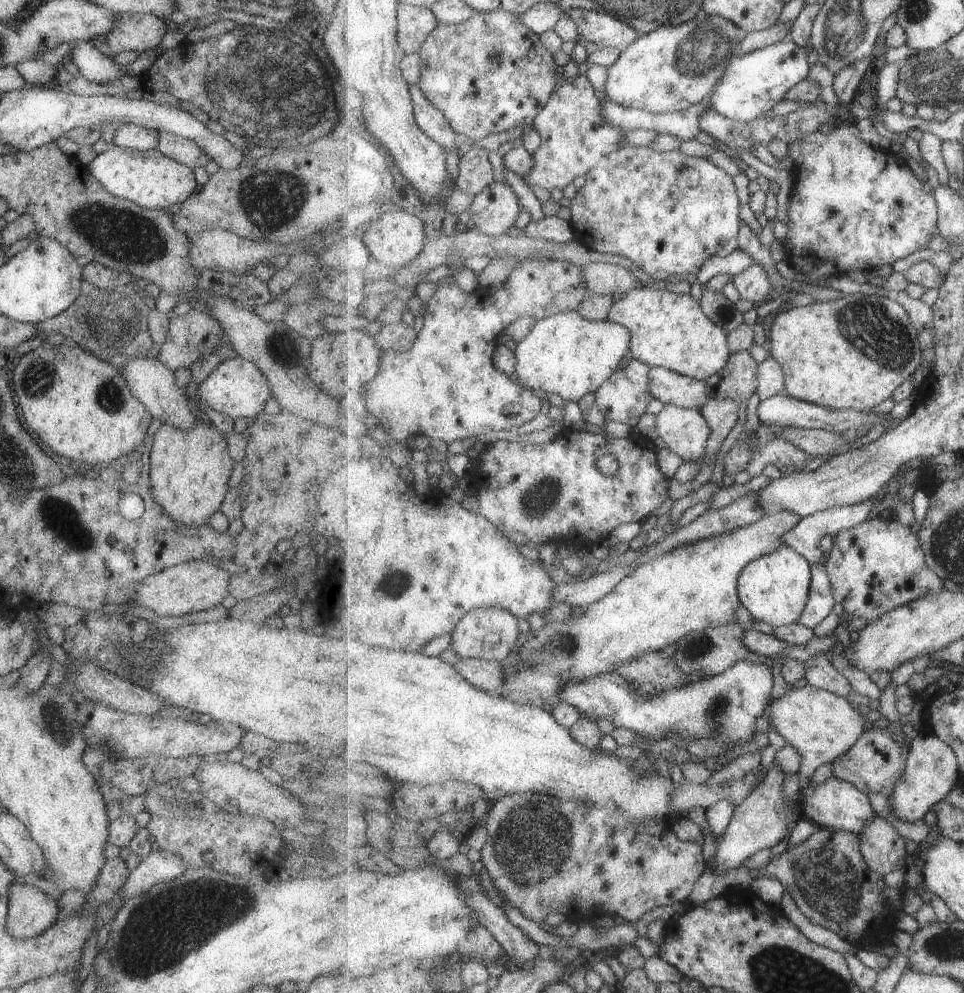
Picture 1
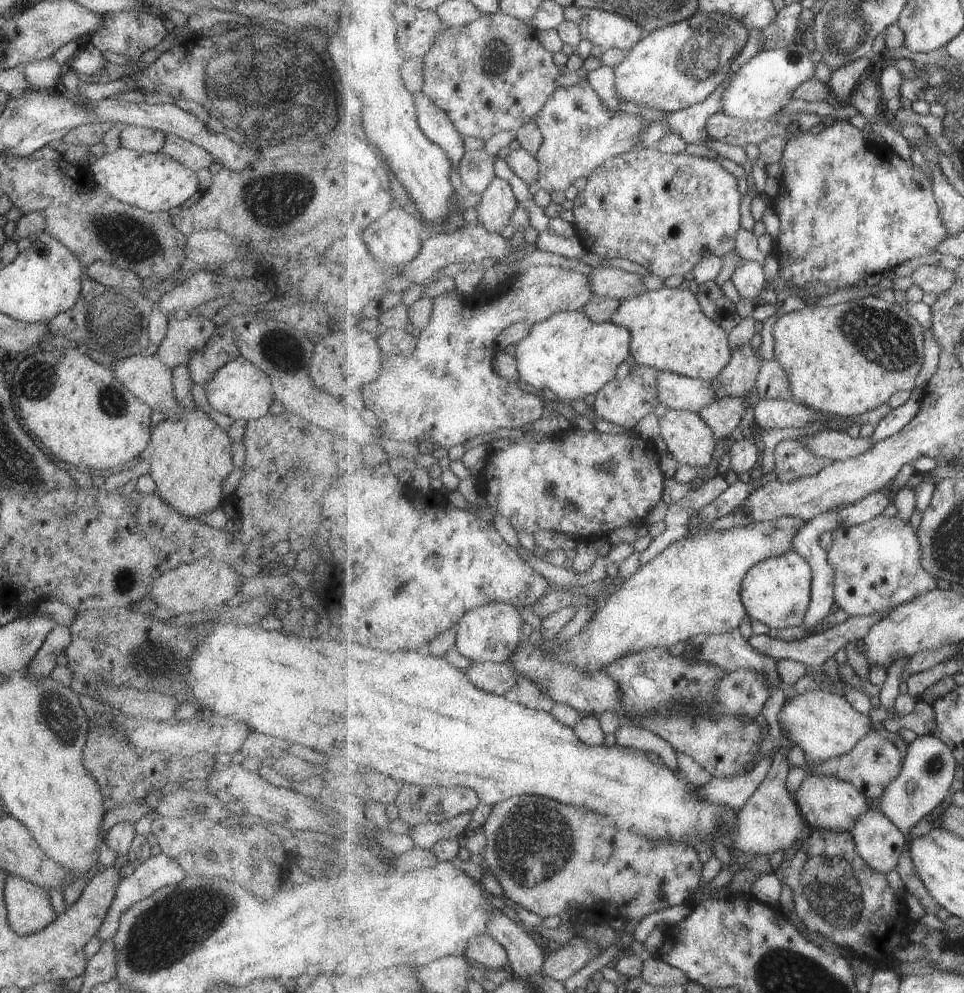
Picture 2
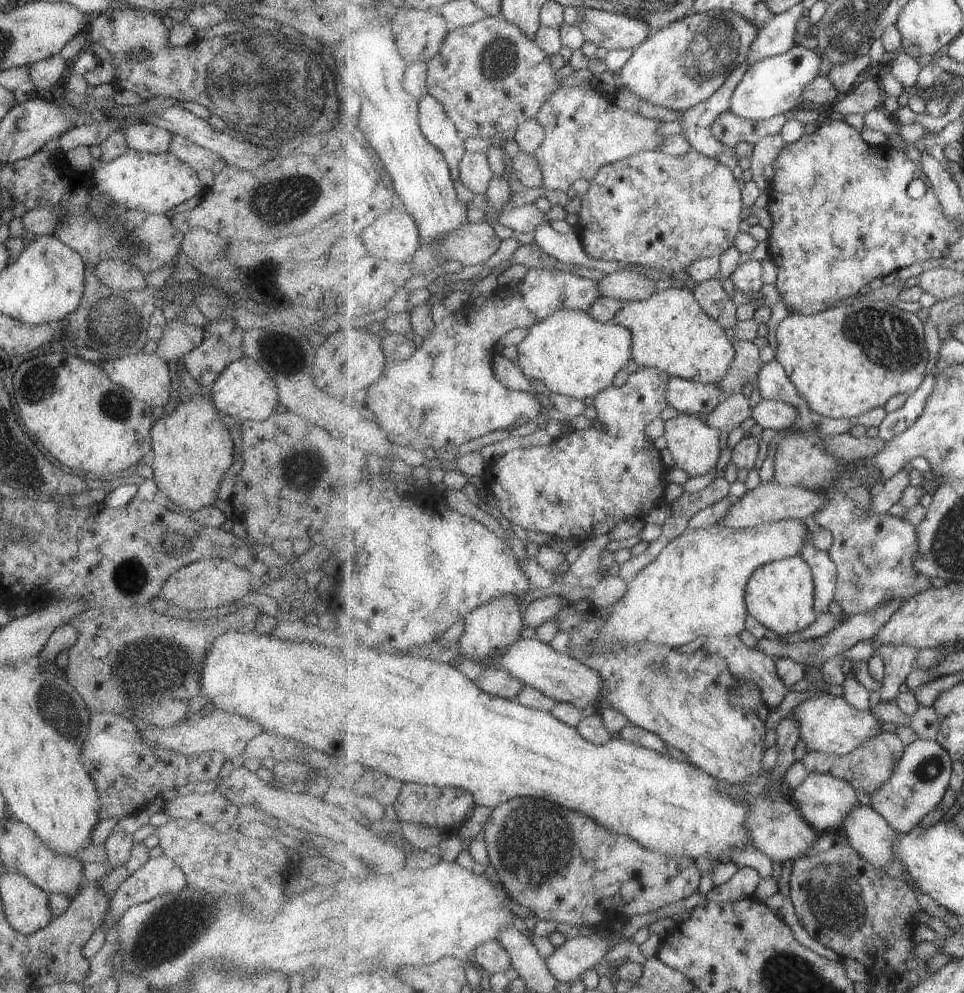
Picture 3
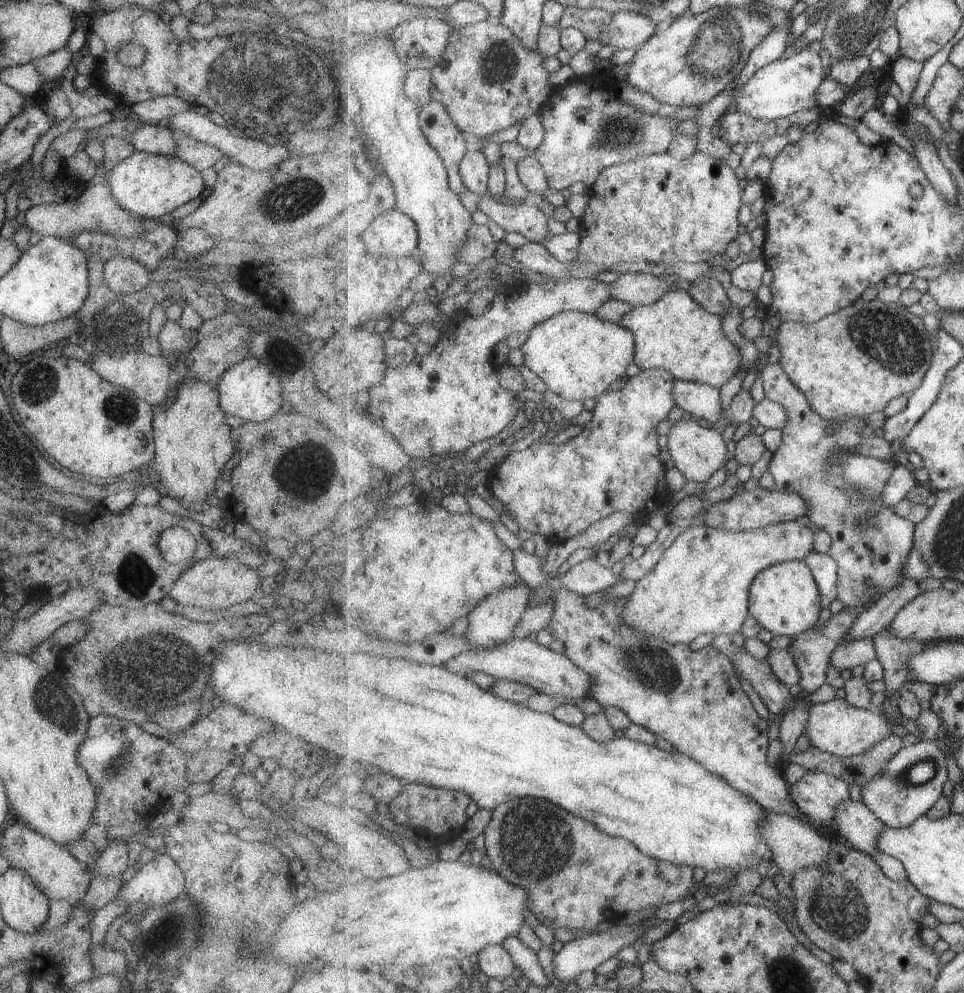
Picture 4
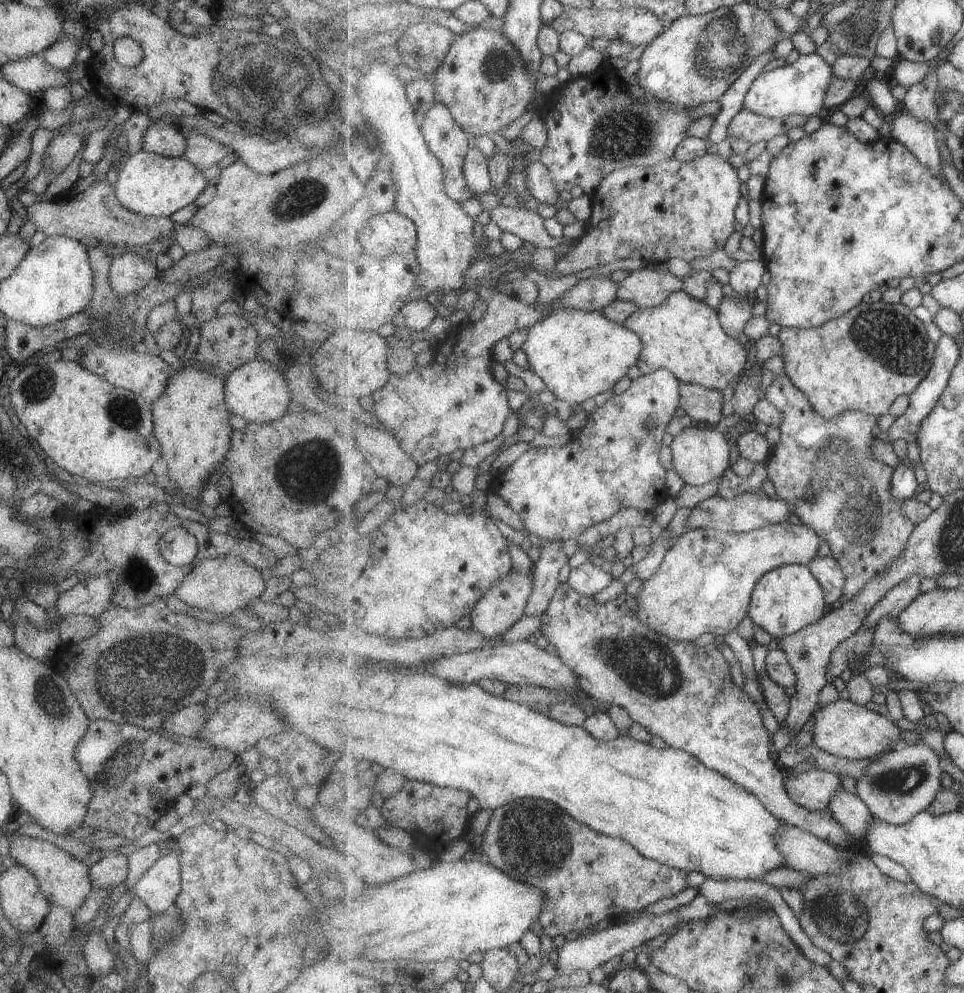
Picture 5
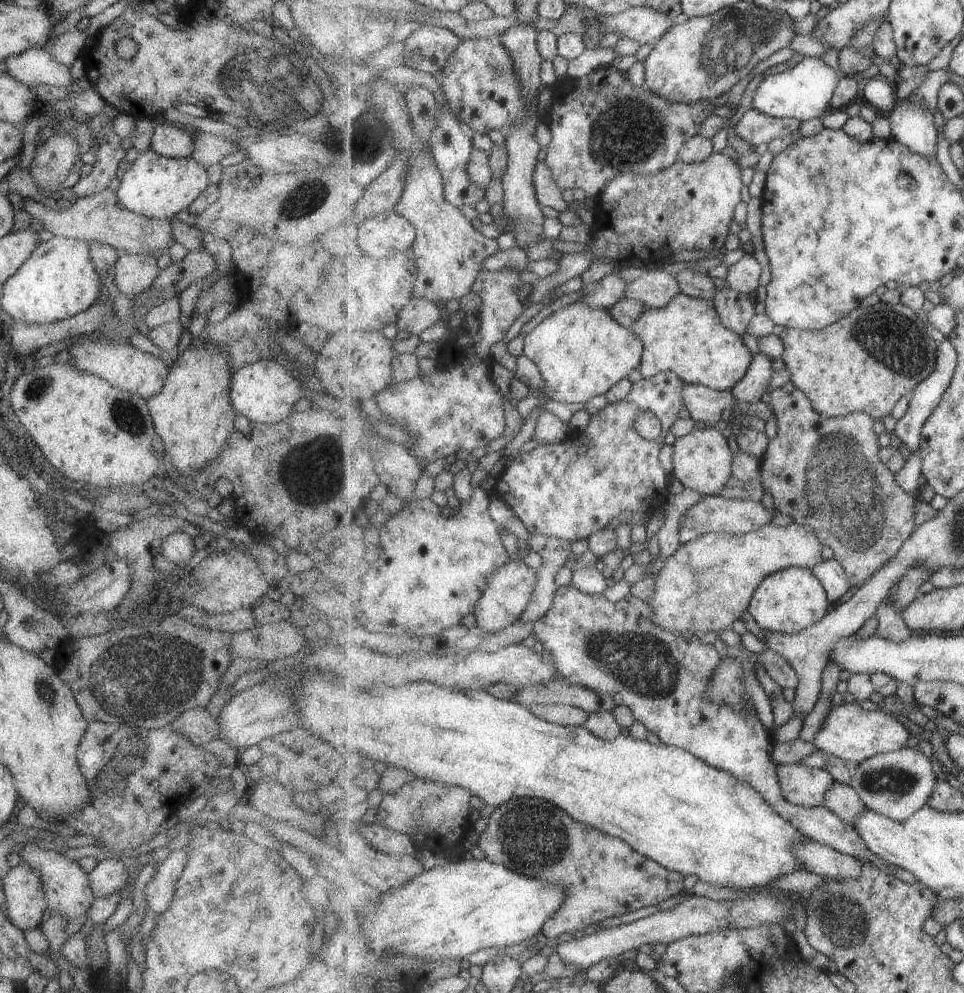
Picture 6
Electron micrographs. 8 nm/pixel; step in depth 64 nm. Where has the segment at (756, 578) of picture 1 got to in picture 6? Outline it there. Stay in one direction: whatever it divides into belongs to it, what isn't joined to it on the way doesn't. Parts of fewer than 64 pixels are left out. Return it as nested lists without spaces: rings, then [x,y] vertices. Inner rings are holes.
[[[789,567],[764,578],[754,592],[748,611],[761,630],[797,634],[821,622],[831,606],[830,598],[818,575],[807,567]]]

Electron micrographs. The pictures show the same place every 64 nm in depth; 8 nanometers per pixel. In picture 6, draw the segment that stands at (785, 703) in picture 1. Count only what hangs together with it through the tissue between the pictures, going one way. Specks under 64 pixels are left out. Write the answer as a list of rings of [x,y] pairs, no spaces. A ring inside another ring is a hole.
[[[844,703],[841,706],[834,706],[821,730],[816,734],[814,744],[825,755],[838,756],[851,766],[879,753],[900,751],[908,747],[909,738],[911,738],[909,730],[895,715],[888,714],[885,710],[867,711],[857,703]]]

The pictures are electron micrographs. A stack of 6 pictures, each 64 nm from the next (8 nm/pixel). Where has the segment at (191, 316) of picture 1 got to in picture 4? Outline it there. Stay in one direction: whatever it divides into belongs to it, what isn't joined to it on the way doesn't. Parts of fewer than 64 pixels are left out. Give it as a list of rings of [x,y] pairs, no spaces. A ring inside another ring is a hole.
[[[165,321],[156,338],[162,350],[161,354],[167,358],[188,352],[197,340],[197,331],[183,329],[176,321]]]

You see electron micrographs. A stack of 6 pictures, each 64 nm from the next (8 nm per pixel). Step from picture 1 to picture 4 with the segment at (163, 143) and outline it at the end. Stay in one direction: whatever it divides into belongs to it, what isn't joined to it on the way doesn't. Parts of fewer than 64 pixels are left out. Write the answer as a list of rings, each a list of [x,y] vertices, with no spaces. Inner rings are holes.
[[[185,134],[176,135],[176,154],[183,162],[201,172],[213,166],[224,154],[214,146],[206,145]]]

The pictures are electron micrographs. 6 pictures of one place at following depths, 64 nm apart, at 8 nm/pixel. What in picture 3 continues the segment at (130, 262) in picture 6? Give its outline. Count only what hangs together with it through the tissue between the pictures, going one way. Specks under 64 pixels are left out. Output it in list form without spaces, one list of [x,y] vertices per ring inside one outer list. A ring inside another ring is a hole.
[[[105,259],[93,266],[96,277],[110,289],[138,291],[146,287],[145,274],[136,266],[115,259]]]

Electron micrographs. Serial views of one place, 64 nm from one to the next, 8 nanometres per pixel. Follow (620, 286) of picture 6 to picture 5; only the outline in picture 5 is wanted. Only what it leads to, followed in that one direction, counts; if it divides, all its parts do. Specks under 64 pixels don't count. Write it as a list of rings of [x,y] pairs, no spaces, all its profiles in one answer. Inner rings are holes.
[[[496,271],[491,279],[476,279],[471,281],[471,288],[485,302],[486,309],[482,318],[478,322],[463,322],[457,326],[451,327],[451,331],[441,340],[439,350],[435,352],[435,360],[431,366],[416,365],[409,374],[392,374],[387,384],[377,389],[367,405],[375,409],[379,422],[393,433],[402,444],[402,447],[421,465],[434,460],[439,461],[441,456],[451,454],[455,450],[466,451],[467,449],[479,446],[480,444],[492,441],[503,432],[507,418],[511,416],[511,406],[509,406],[509,396],[507,396],[507,387],[493,374],[495,344],[499,340],[513,334],[515,330],[529,330],[539,321],[547,318],[555,309],[578,308],[588,311],[603,310],[613,301],[618,299],[618,290],[620,283],[611,280],[608,276],[599,275],[598,277],[589,277],[581,279],[570,290],[563,293],[557,302],[536,307],[534,304],[527,304],[521,301],[519,297],[499,292],[495,284],[503,283],[499,278],[499,271]],[[552,304],[552,307],[545,313],[544,306]]]

